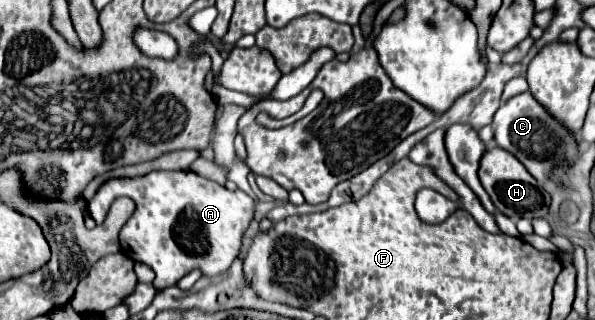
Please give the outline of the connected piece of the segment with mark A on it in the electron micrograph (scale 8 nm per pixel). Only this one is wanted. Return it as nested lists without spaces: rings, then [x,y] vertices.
[[[154,170],[150,174],[136,176],[136,178],[110,178],[110,180],[106,180],[98,188],[94,198],[88,202],[88,212],[96,224],[100,224],[106,218],[110,204],[120,196],[128,196],[136,202],[136,210],[134,210],[132,218],[120,230],[122,252],[128,258],[132,258],[134,262],[148,264],[156,272],[154,286],[158,290],[174,286],[182,276],[186,276],[194,268],[200,268],[204,276],[216,276],[216,274],[228,270],[228,266],[238,258],[240,238],[254,216],[254,200],[248,194],[244,194],[242,190],[230,192],[224,186],[220,186],[212,180],[206,180],[190,170],[188,172],[184,172],[184,170],[180,170],[180,172]]]

